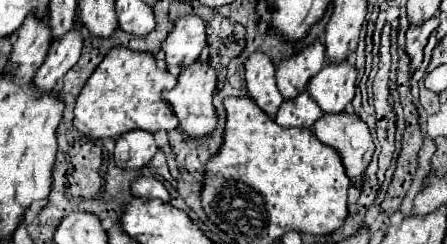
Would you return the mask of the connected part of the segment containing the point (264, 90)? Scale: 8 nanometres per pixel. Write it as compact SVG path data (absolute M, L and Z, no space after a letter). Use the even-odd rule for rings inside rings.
M252 53L246 61L246 89L248 95L254 99L254 103L270 117L276 115L276 111L282 105L282 95L276 87L274 77L274 65L264 53Z

